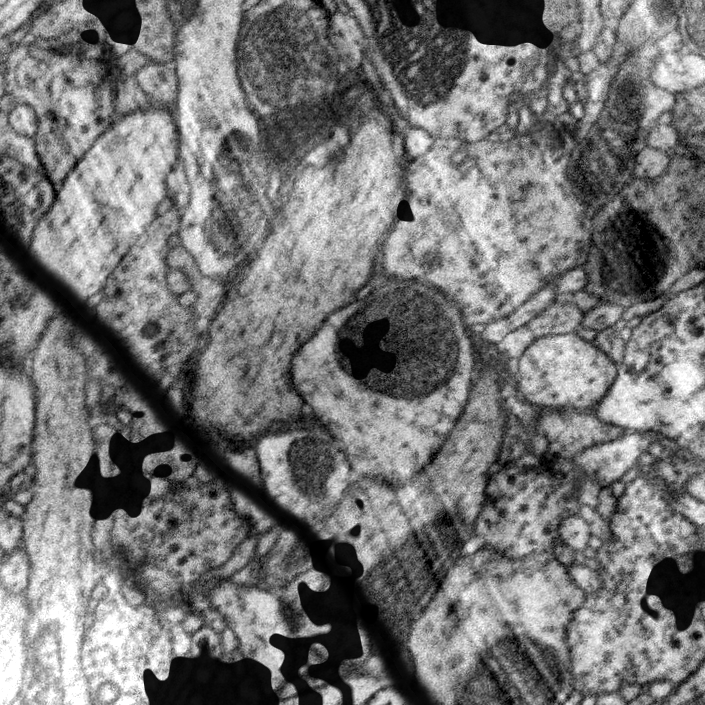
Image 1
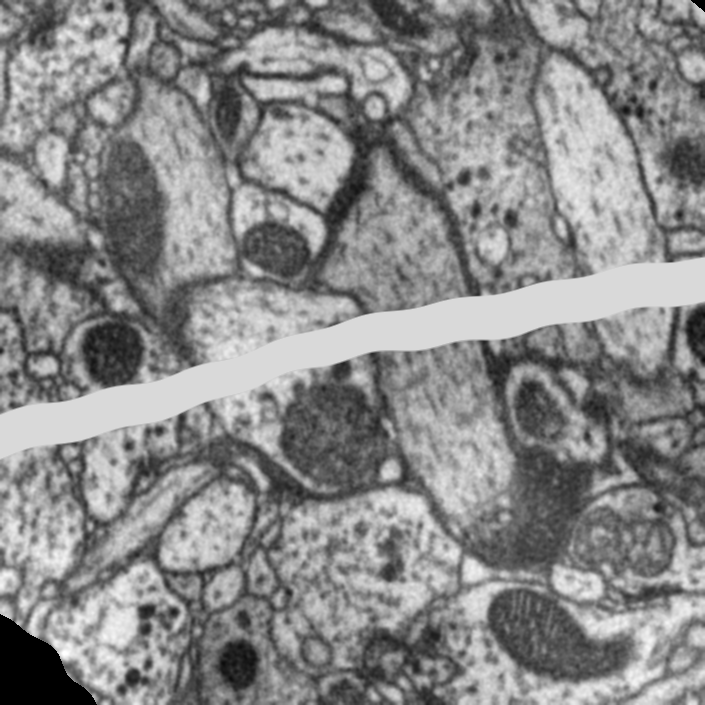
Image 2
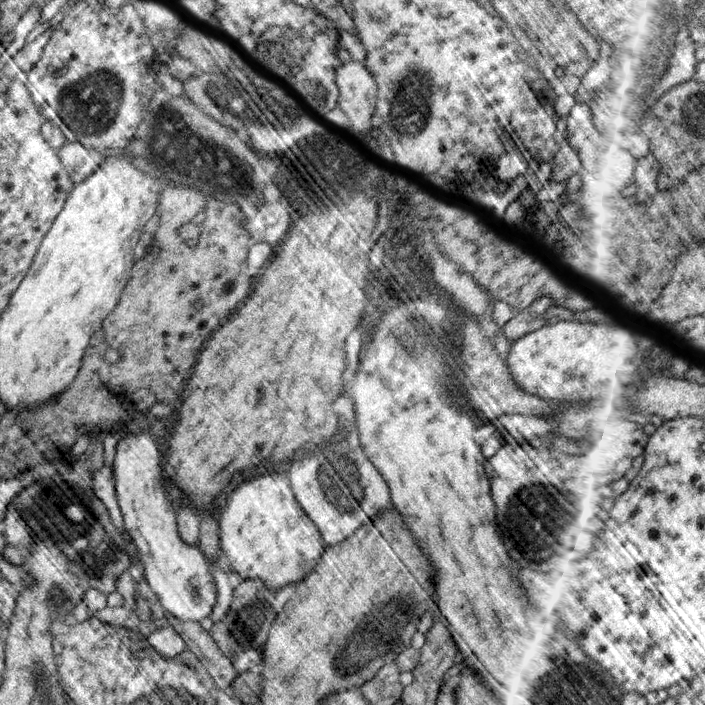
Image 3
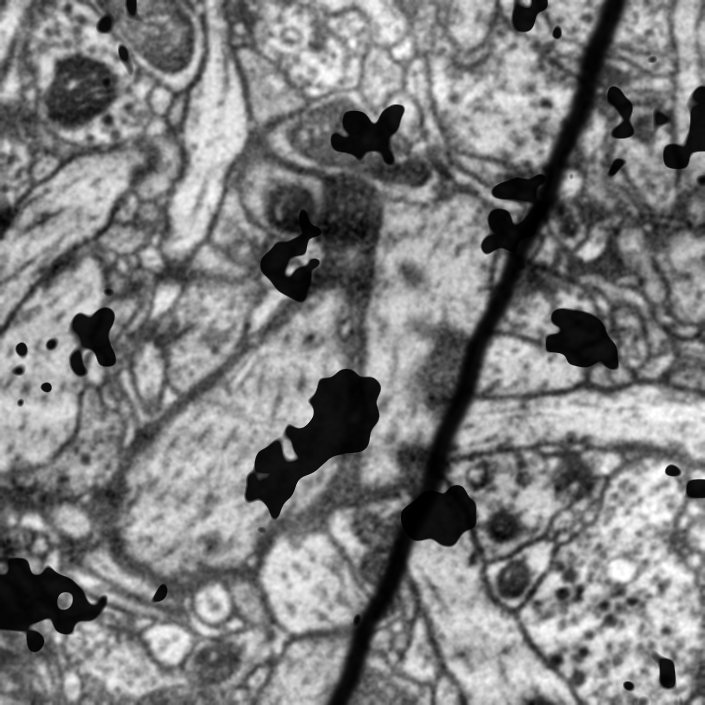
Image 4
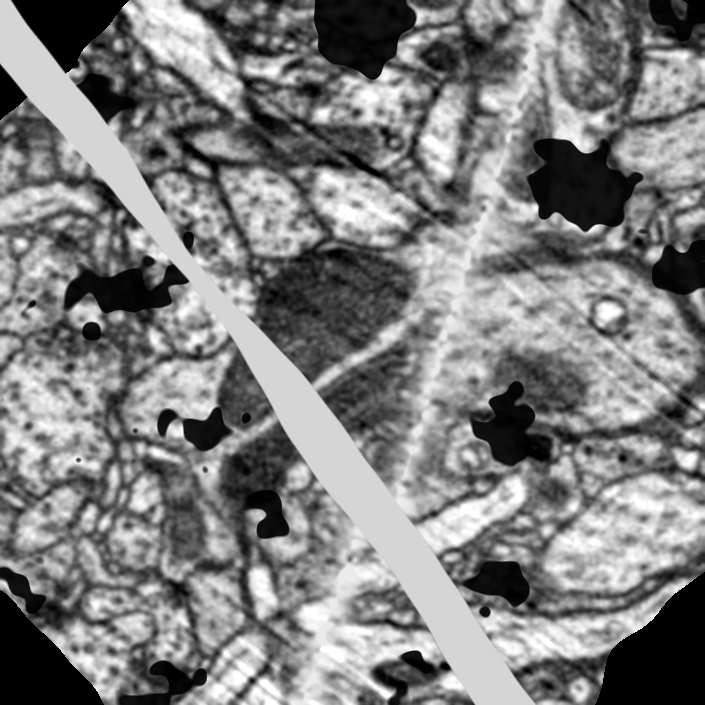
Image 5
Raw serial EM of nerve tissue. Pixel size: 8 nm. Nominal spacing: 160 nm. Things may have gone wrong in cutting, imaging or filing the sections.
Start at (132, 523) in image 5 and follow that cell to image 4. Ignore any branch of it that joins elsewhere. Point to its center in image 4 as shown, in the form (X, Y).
(383, 77)

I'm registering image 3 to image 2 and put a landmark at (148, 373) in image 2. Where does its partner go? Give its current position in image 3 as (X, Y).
(518, 481)

